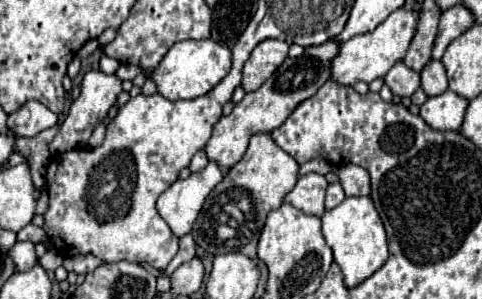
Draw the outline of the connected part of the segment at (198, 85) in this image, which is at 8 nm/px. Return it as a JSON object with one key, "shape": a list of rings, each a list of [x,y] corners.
{"shape":[[[213,39],[203,41],[181,41],[175,43],[163,61],[153,69],[153,81],[163,97],[169,101],[197,99],[209,93],[231,69],[231,51],[225,45],[217,45]]]}

